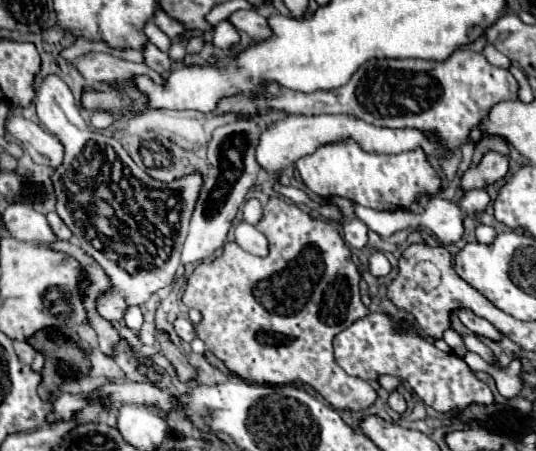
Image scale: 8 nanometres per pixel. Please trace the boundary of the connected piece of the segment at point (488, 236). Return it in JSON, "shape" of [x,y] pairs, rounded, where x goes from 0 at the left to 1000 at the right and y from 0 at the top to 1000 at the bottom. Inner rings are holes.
{"shape":[[[894,499],[894,503],[886,508],[886,525],[890,525],[894,539],[920,539],[924,521],[927,521],[924,508],[920,508],[920,503],[909,503],[909,499]]]}

